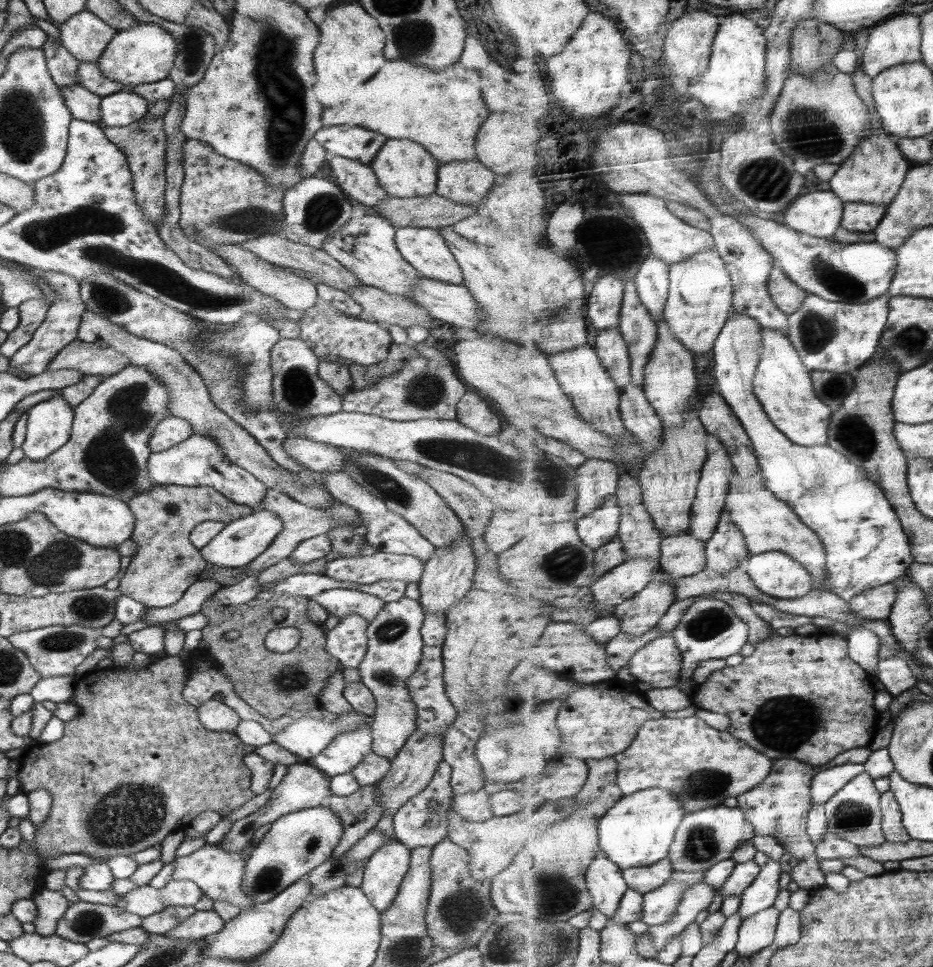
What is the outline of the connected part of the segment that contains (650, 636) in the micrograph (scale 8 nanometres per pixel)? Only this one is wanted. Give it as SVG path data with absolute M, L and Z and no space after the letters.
M656 626L644 636L631 636L627 632L622 632L612 642L607 644L608 662L615 672L618 672L618 676L616 676L618 682L619 673L624 666L629 666L632 658L635 658L635 654L649 642L662 636L663 630Z

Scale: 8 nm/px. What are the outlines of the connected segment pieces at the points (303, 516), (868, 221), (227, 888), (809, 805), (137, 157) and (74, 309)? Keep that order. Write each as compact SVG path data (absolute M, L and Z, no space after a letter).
M268 489L266 496L264 496L255 509L269 510L277 514L278 518L283 522L283 527L272 541L272 544L260 556L257 556L252 562L247 564L247 575L258 575L269 566L285 558L289 558L292 551L303 540L314 538L314 536L318 536L319 534L327 534L329 530L332 530L334 527L339 527L344 523L354 523L357 526L361 524L359 512L351 506L335 500L335 498L333 498L333 506L329 506L329 508L312 508L301 502L296 502L291 496L284 494L278 489Z
M845 202L845 218L842 221L842 227L856 232L875 232L888 212L889 205Z
M216 845L202 846L190 856L182 856L174 860L174 873L171 880L180 882L188 880L194 882L203 894L208 895L214 901L226 901L242 908L252 906L251 898L242 891L242 878L246 872L245 866L250 856L244 855L244 850L240 853L228 853Z
M869 746L855 748L837 756L826 766L814 766L795 758L783 758L776 762L773 773L760 786L737 798L740 809L745 811L745 816L753 824L757 836L774 836L787 850L795 864L791 872L793 881L798 883L801 889L826 886L826 874L821 869L822 861L816 856L817 845L812 842L808 833L808 822L814 808L812 790L815 778L827 768L868 762L873 752Z
M152 117L151 119L137 120L132 125L125 127L101 127L110 142L113 142L127 158L132 173L132 184L137 203L141 206L145 217L151 220L156 230L162 225L161 216L165 210L165 188L167 183L165 179L167 137L162 126L163 119Z
M45 271L47 283L57 292L57 299L50 304L47 315L42 324L34 331L32 340L24 344L13 358L10 358L8 373L17 375L18 372L25 372L28 376L35 376L47 371L48 364L54 360L54 356L62 351L62 348L70 345L70 342L78 339L78 330L81 318L86 309L85 303L80 296L79 282L69 274L61 272Z

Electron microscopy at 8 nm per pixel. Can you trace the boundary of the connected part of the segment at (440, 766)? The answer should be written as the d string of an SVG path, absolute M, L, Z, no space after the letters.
M442 759L437 764L437 769L428 783L428 786L414 798L405 802L393 815L394 837L404 844L408 850L414 848L433 848L448 836L448 810L452 809L453 792L451 784L451 766Z

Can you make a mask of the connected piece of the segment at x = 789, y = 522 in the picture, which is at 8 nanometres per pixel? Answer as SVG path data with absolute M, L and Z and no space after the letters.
M738 471L732 478L727 505L725 506L734 522L745 532L749 549L756 554L772 551L786 551L799 561L802 561L814 575L815 589L831 591L825 586L827 579L827 548L821 535L810 528L803 518L790 506L789 502L782 500L773 490L770 490L766 478L762 474L744 479Z

